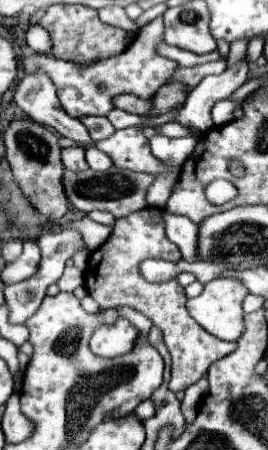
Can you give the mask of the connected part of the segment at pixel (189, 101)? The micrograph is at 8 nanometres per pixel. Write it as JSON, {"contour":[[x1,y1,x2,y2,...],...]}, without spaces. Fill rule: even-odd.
{"contour":[[242,60,220,76,206,76,186,98,184,106,178,110,172,122,178,122,186,128,196,128,202,134,214,128,210,110,216,102,230,98,244,82,248,74,248,62]]}

